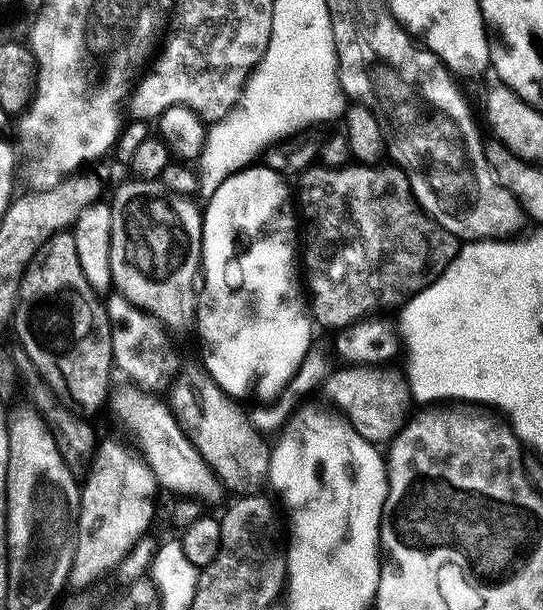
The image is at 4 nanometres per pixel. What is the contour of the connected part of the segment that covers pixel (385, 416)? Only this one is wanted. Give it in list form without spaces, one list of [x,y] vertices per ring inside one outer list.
[[[348,366],[336,372],[331,371],[322,384],[323,390],[327,398],[343,411],[341,413],[358,430],[358,434],[377,446],[391,441],[403,429],[410,416],[408,407],[414,404],[407,379],[403,379],[400,388],[396,388],[396,396],[392,396],[392,392],[388,392],[388,380],[380,380],[380,376],[372,376],[372,372],[364,372],[364,376],[352,376]]]

